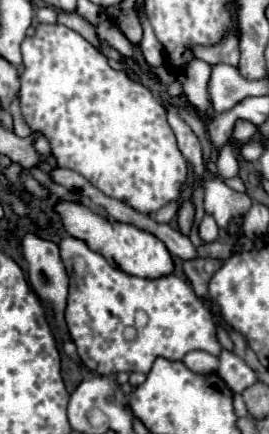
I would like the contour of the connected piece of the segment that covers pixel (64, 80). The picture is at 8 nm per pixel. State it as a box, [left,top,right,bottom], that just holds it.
[19,23,187,213]

